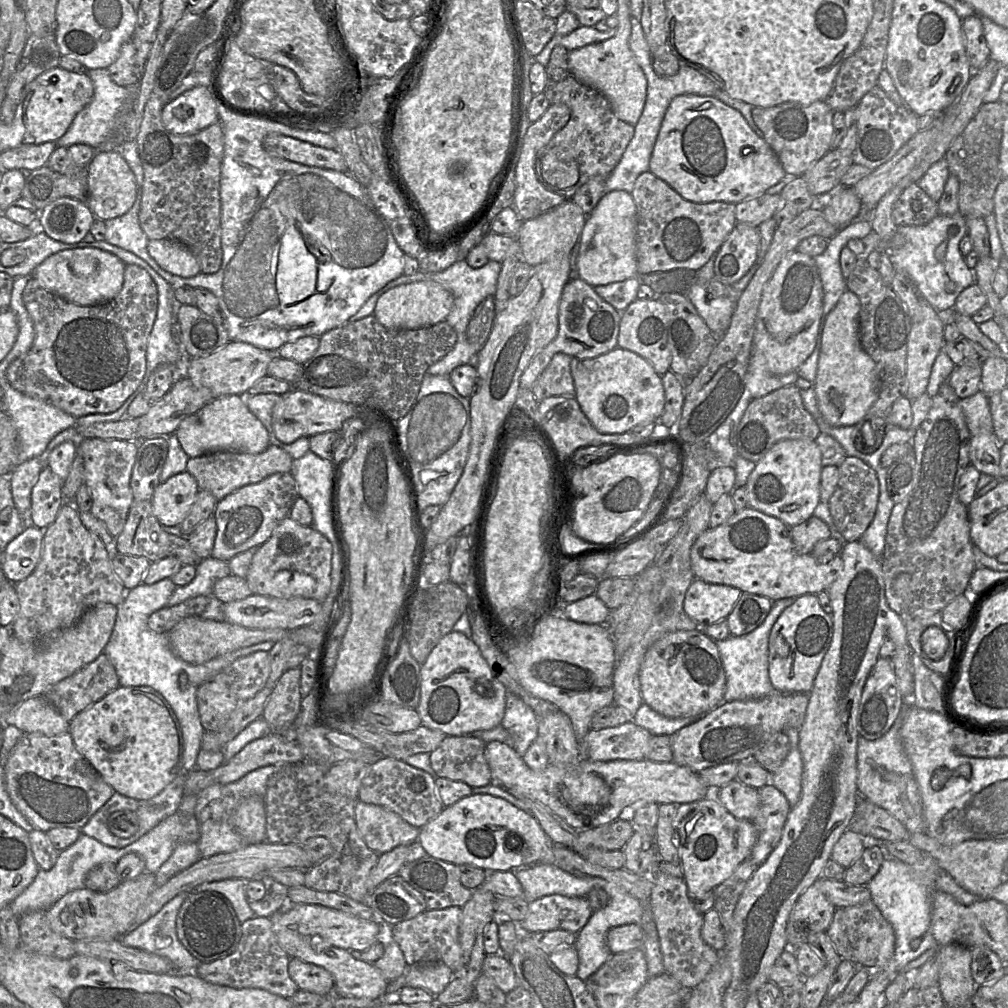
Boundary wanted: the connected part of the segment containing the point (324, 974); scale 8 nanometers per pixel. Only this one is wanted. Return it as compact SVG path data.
M290 958L288 974L297 985L304 990L321 996L329 996L334 990L334 978L326 969L304 962L298 958Z

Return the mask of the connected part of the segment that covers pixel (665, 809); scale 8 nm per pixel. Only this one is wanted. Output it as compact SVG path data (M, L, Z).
M662 803L658 805L656 845L661 861L679 861L679 852L673 827L673 818L677 805L674 803Z

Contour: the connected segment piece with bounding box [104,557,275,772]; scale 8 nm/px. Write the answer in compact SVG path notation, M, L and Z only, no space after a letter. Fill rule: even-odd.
M208 557L196 566L196 576L185 586L177 587L171 578L165 578L151 585L141 583L132 590L128 590L123 601L117 606L118 614L114 629L104 649L104 654L107 655L116 670L120 686L151 687L169 703L182 731L182 770L186 772L196 768L196 759L201 751L201 739L205 732L196 699L198 688L235 660L257 651L269 652L275 643L261 642L195 665L178 658L170 648L168 634L152 631L148 626L148 618L153 612L165 606L173 607L190 598L202 595L208 598L208 604L200 616L205 619L225 621L224 603L214 595L213 590L218 580L230 574L228 561Z

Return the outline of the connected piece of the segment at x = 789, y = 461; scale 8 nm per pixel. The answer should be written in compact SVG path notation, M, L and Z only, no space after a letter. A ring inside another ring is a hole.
M786 439L776 443L756 463L745 485L748 507L794 527L813 516L820 503L821 451L815 440Z

